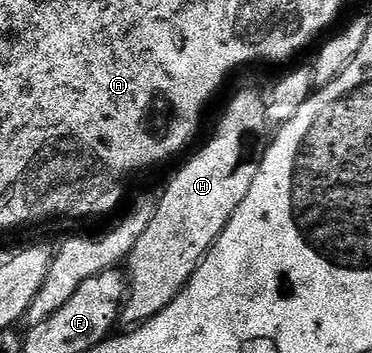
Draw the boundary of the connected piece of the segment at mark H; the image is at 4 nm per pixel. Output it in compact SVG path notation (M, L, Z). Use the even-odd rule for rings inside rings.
M244 89L241 93L236 93L232 97L232 102L224 109L224 114L220 117L220 122L216 125L216 130L212 133L212 138L209 139L208 145L204 145L180 170L176 173L176 178L168 185L168 190L164 194L159 194L156 210L154 211L154 219L150 219L150 227L146 227L146 231L142 234L142 239L138 239L138 244L134 246L134 251L128 256L126 262L126 276L128 279L128 296L122 306L122 317L126 322L129 321L129 326L135 327L143 325L149 321L154 315L158 315L158 311L162 311L169 305L177 295L179 295L186 286L188 280L194 275L194 271L200 265L200 260L209 253L212 249L212 244L215 243L222 235L222 231L226 227L226 223L230 223L230 219L234 215L234 211L238 211L238 203L242 203L242 199L246 199L246 195L250 192L250 183L254 183L254 175L258 175L258 167L260 166L260 158L262 156L262 146L265 144L266 136L264 132L270 129L268 120L268 111L266 109L265 94L259 93L256 89Z

